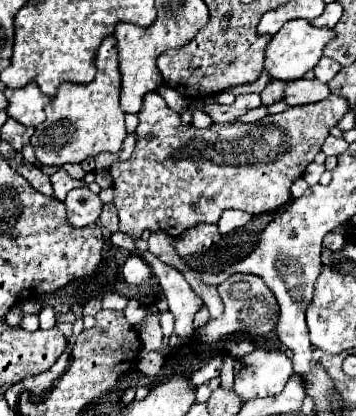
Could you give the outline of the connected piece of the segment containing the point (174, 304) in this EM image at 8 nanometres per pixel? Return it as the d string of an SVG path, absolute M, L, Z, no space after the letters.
M135 250L133 253L145 259L153 267L153 273L167 297L169 311L175 317L175 333L181 339L189 339L193 335L195 313L203 307L203 299L191 289L191 285L185 281L185 277L177 269L161 263L157 257L153 257L153 254L147 251Z

